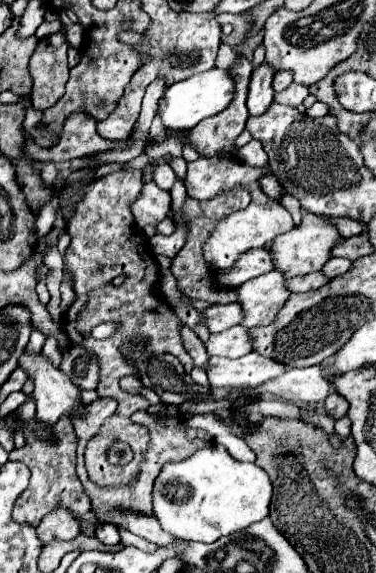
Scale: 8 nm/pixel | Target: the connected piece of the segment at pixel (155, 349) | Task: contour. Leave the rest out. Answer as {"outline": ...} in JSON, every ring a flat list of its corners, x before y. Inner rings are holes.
{"outline":[[122,168,104,178,92,180,90,184,84,184,82,200,72,204,68,226,72,242,64,252,64,270,68,272,72,280,72,290,76,294,72,306,64,312,64,330,72,346,83,346,98,356,102,366,100,382,96,389,98,395,102,398,114,398,118,402,118,414,104,422,102,430,96,434,96,438,92,438,86,450,86,466,90,478,94,478,98,486,128,486,130,482,134,482,142,464,142,454,146,454,150,446,150,432,146,432,144,426,132,424,128,418,136,411,148,410,150,402,138,392,126,392,120,388,122,376,138,378,138,366,134,366,134,362,130,362,130,358,122,354,122,346,126,342,144,342,146,354,174,354,182,362,182,366,186,366,186,372,192,372,194,368,190,354,186,354,186,348,182,346,180,328,184,324,172,312,168,302,158,294,158,262,152,256,150,244,132,216,130,206,136,202,142,188,144,172,134,168],[120,274,126,274,128,280,116,288,110,280],[106,320,122,322,120,332,108,340,94,340,90,336,92,328],[114,438,120,438,132,446,132,462,124,466,112,466,106,460,106,448]]}

